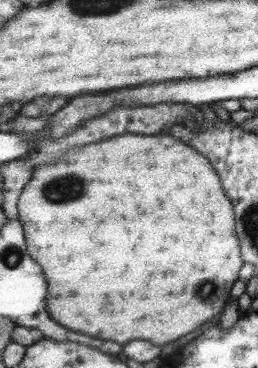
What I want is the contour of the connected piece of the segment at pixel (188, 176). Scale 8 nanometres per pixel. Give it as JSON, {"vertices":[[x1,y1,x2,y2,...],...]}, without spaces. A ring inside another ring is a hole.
{"vertices":[[122,135,110,137,94,145,84,145,78,149,72,165,70,162,58,165,52,183,46,183,46,165,37,165,37,168,33,169,29,184,22,188,17,201,17,220,24,226,26,250,30,257,34,257,34,261,38,261,38,265,42,265,42,273,46,273,46,309,50,309,50,317,54,317,58,325,66,325,66,329,84,331,84,335,88,337,118,341,120,345,132,339,144,339,154,341,154,345,160,347,198,329,222,309,242,265,233,203,227,197,212,163,184,142,180,143,168,135],[90,181,100,183,100,187,96,185,94,189,90,189]]}

